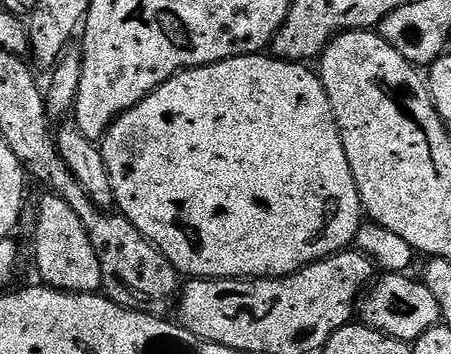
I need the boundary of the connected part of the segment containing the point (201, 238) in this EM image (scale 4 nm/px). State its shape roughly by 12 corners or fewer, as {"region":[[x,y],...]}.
{"region":[[314,68],[184,69],[101,138],[118,212],[191,279],[359,233]]}

